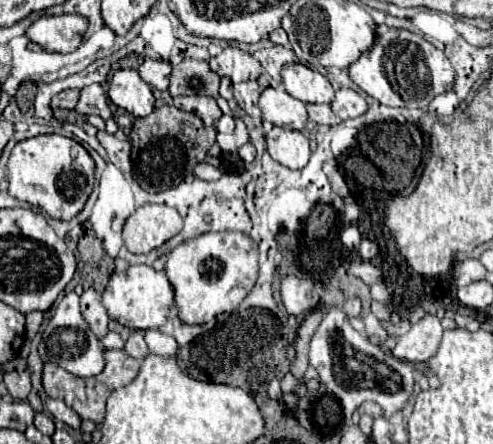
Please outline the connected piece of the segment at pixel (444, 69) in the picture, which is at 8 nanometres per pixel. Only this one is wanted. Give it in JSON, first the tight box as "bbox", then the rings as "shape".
{"bbox":[348,29,454,107],"shape":[[[402,29],[380,33],[374,45],[348,69],[348,73],[360,89],[390,107],[428,107],[436,95],[450,91],[454,85],[454,69],[446,55],[421,35]]]}

